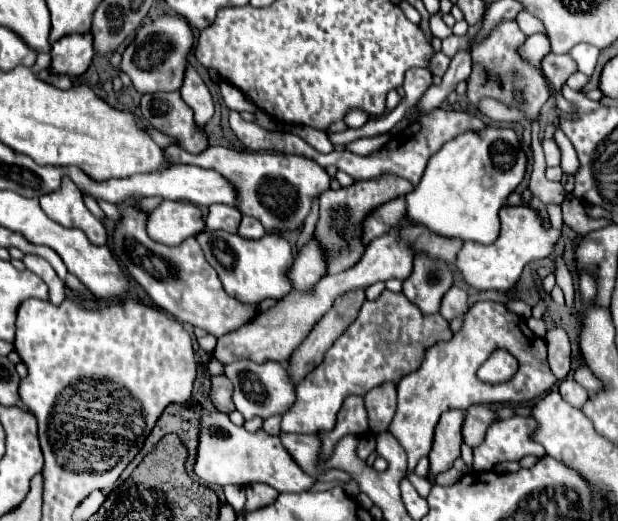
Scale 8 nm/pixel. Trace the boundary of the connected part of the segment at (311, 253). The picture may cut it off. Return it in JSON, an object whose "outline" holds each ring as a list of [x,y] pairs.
{"outline":[[[311,240],[295,258],[291,268],[291,280],[295,290],[309,290],[323,276],[323,254]]]}

